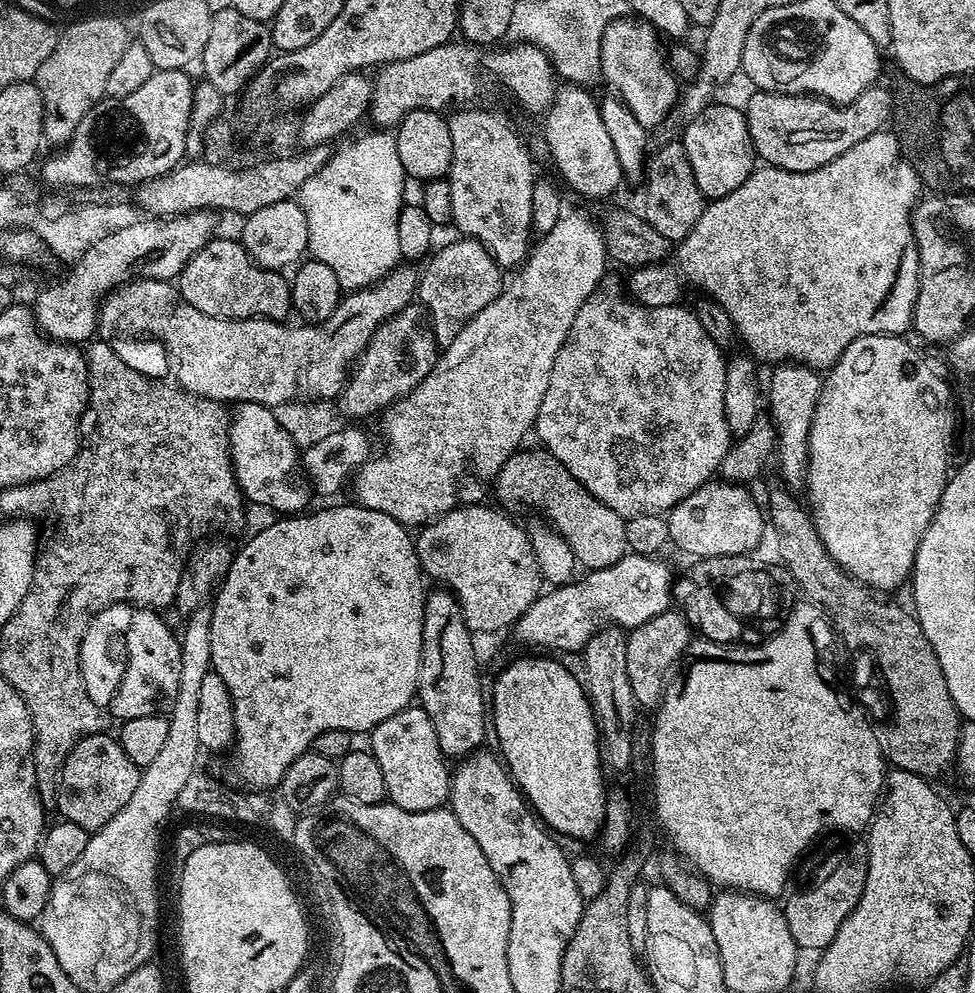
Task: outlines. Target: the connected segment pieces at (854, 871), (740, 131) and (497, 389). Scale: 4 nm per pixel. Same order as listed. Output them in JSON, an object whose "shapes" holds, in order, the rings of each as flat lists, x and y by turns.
{"shapes":[[[860,842,860,844,852,844,848,848,848,853,844,857,835,861,833,870,829,876,817,879,813,888,804,888,801,892,796,892,788,901,783,901,782,907,784,917,786,918,786,926,790,926,790,934,794,934,794,942,797,949,804,950,809,948,813,954,819,953,828,947,830,942,834,942,834,934,838,934,838,926,842,926,842,922,846,922,846,918,854,910,854,906,858,906,858,898,862,898,862,890,866,886,866,870,868,869,868,845]],[[720,103,708,104,702,114,695,116,682,128,682,143,686,158,690,158,690,170,694,170,694,182,698,182,698,190,702,190,709,201,730,194,730,190,738,190,738,186,750,178,758,164,743,111,732,104]],[[580,210,565,212,560,217,558,226,554,226,545,236,539,237,535,241,534,247,528,255,528,259,519,267,515,273,516,277,512,281,505,283,500,290,500,296,490,306,486,306,475,316,464,329,437,355,436,365,418,382,418,386,400,400,395,400,389,408,384,409,382,419,384,419,384,436,388,439,388,449,381,456,373,455,371,459,365,461,357,469,350,480,350,489,354,495,355,503,363,508,378,510,382,514,390,514,399,524,405,526,423,526,431,521,445,516,450,510,459,508,466,504,478,504,485,499,484,495,489,495,490,485,495,481,497,474,502,470,502,466,515,452,520,451,525,443,524,435,533,431,538,410,542,406,542,398,546,398,546,386,550,386,550,370,554,366,554,358,558,358,558,350,566,342,570,334,570,326,574,326,574,318,586,302,596,293,596,289,601,287,604,276,604,263,609,263,607,248,604,245,604,233,601,225,596,225,588,216,583,216]]]}

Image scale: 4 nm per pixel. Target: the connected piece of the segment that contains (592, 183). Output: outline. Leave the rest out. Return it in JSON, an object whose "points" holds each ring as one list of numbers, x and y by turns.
{"points":[[565,83,557,87,552,105,542,116,544,140,560,171,559,179,580,198,608,196,619,186,624,176,622,166,618,166,614,142,610,142,610,134,606,134,606,122,602,122,597,97,592,97,590,93,587,87]]}

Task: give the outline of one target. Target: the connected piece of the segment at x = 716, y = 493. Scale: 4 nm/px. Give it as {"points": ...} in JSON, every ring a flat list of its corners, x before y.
{"points":[[723,478,713,479,703,484,694,494,682,498,678,506,674,506,667,513,668,538,673,545,677,544,684,552,689,552,692,558,701,558,718,555,746,555,757,551,760,539,764,536,766,528,766,512,754,497,748,493,749,489,743,484,733,484]]}

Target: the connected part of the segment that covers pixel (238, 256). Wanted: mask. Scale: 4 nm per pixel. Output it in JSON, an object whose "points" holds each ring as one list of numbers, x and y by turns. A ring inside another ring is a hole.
{"points":[[213,238,209,240,190,262,186,262,184,269,180,271,178,277,178,287,182,298,194,306,194,310,202,310,202,314,211,316,222,316,225,318,271,318,273,320,283,321,284,316,289,314,292,308,292,294,290,284,287,279,283,280,279,271,271,268,261,268,250,258,250,254,244,249,244,245,239,239,219,240]]}

